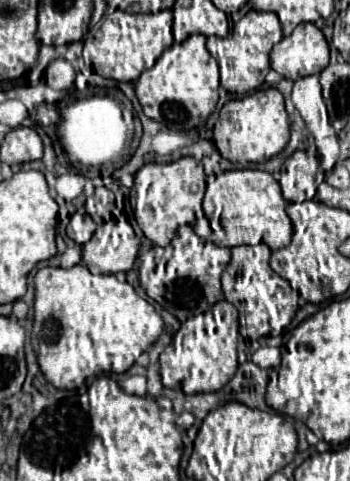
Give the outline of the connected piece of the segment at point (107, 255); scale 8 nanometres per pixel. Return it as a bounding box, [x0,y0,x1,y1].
[83,214,139,274]

